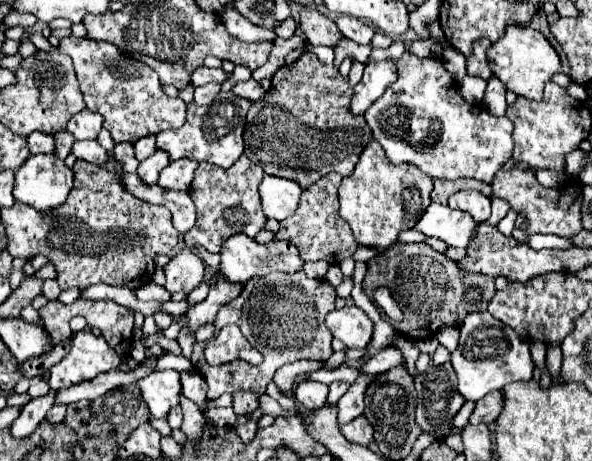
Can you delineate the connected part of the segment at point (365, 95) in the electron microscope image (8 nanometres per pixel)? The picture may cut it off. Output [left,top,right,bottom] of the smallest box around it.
[352,60,396,114]

